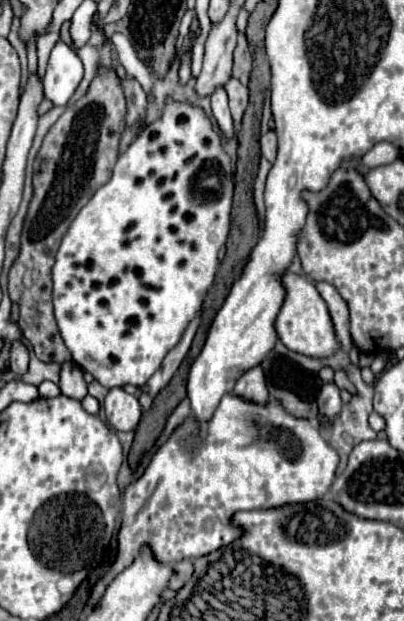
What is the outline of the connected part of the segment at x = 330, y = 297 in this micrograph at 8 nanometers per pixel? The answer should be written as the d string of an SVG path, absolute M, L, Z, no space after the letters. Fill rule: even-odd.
M319 281L317 283L317 291L321 293L321 297L325 299L327 307L329 307L329 313L331 313L331 319L333 319L333 325L335 325L335 333L337 333L337 339L339 339L339 345L341 349L351 349L351 335L349 335L349 309L347 309L347 303L341 299L339 291L325 283L325 281Z

